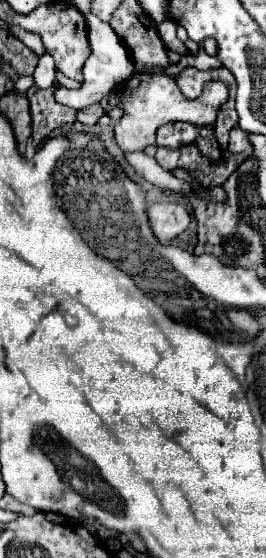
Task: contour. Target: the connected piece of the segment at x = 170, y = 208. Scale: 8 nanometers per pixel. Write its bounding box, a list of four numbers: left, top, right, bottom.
[148,203,192,243]

